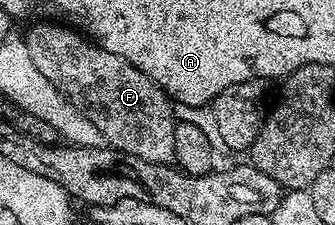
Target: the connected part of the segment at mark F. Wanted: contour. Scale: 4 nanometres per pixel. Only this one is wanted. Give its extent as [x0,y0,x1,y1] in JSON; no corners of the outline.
[26,20,175,163]

